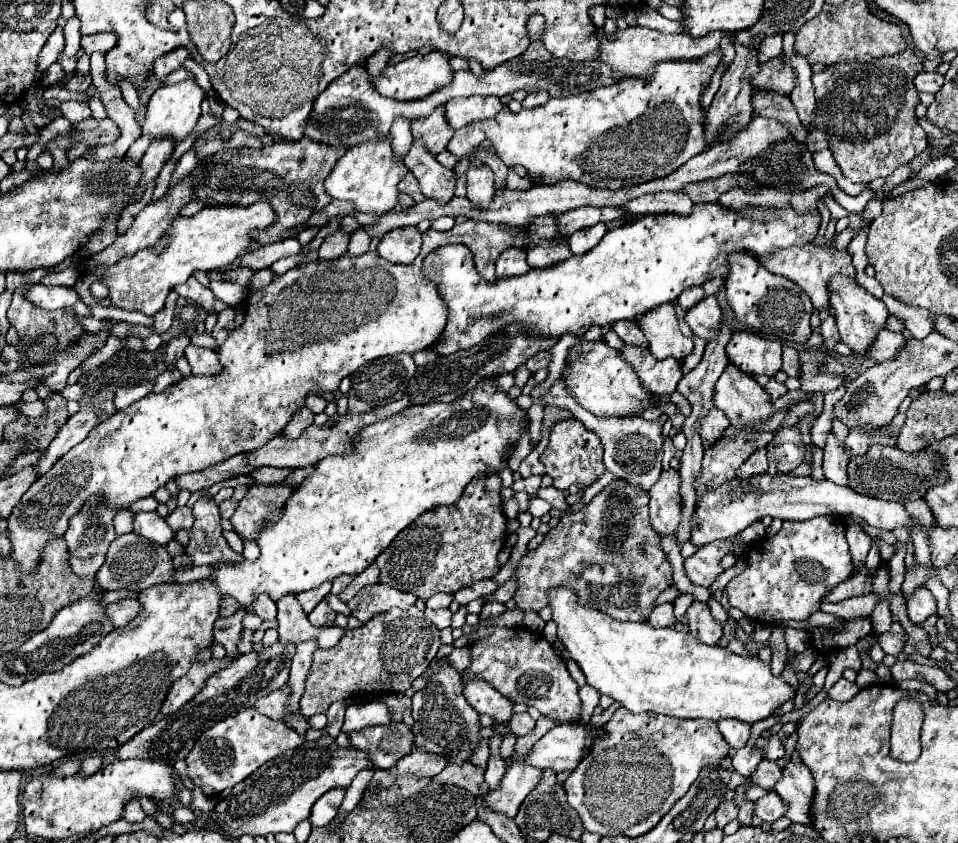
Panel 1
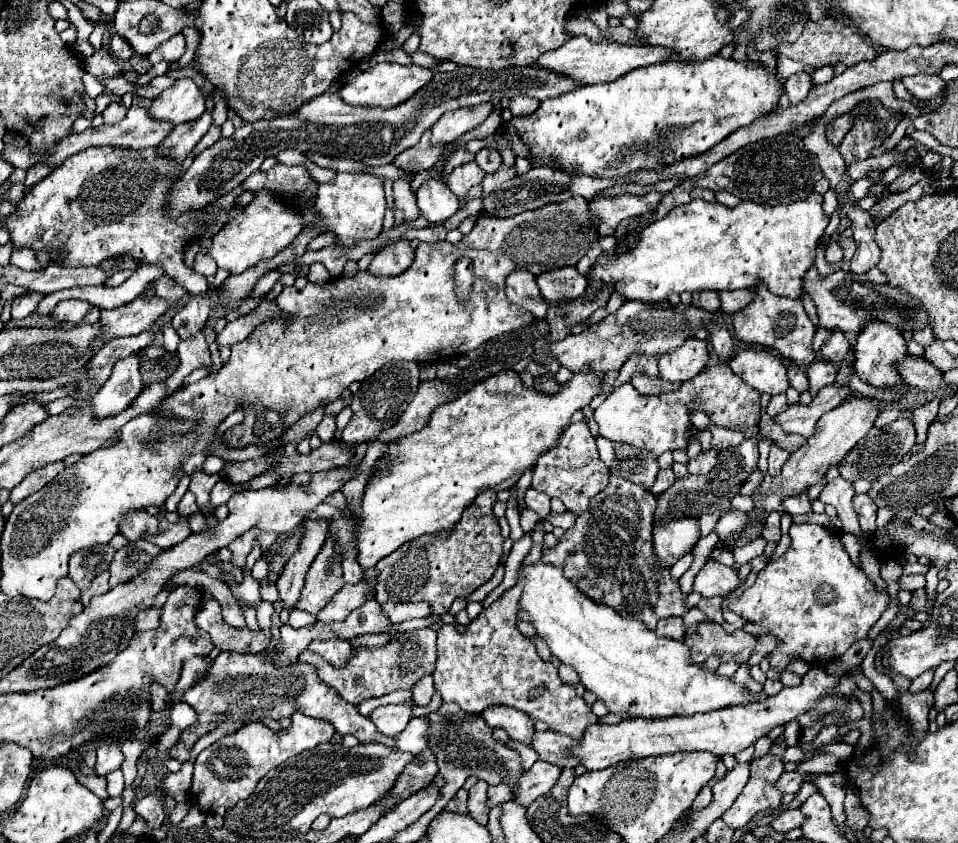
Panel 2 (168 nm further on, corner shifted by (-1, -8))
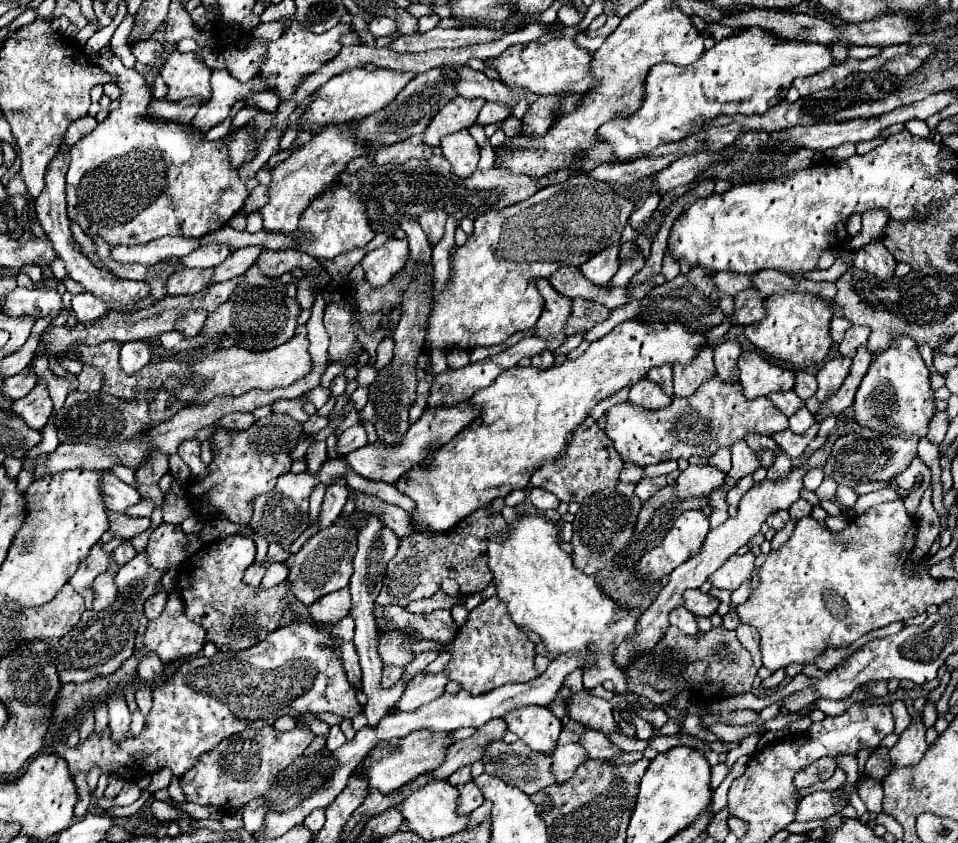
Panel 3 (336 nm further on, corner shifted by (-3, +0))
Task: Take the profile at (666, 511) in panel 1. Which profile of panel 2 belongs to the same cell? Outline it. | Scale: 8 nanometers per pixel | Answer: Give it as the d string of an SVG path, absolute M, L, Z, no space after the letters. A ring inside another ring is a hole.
M684 517L678 521L654 521L654 553L668 567L682 555L690 553L700 539L698 519Z

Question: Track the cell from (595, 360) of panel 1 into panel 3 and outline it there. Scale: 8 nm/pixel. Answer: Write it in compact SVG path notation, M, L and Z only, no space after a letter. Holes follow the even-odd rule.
M712 377L710 381L702 383L700 389L692 395L692 397L674 397L672 403L666 409L658 409L658 411L646 411L646 409L638 409L634 405L620 403L608 409L608 423L606 423L606 433L608 437L614 441L616 451L620 453L624 463L632 463L632 465L656 465L660 461L678 461L678 459L690 459L692 455L698 457L712 457L720 447L732 447L738 441L744 441L750 433L758 433L758 435L774 435L780 431L788 429L788 417L784 417L784 413L780 413L780 409L776 409L772 405L772 401L768 397L758 397L758 399L746 399L740 383L724 383L716 377Z

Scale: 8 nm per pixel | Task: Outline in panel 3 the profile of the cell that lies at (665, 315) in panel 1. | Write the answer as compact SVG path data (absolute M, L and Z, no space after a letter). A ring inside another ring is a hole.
M702 347L700 353L688 367L672 367L674 369L674 395L676 397L690 397L696 389L716 375L716 367L712 361L712 347Z

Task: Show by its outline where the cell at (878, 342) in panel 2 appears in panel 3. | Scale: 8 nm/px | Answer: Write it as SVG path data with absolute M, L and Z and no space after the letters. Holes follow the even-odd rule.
M896 337L888 351L874 355L852 409L852 419L876 433L926 437L928 423L936 411L934 389L930 387L930 371L910 337Z

